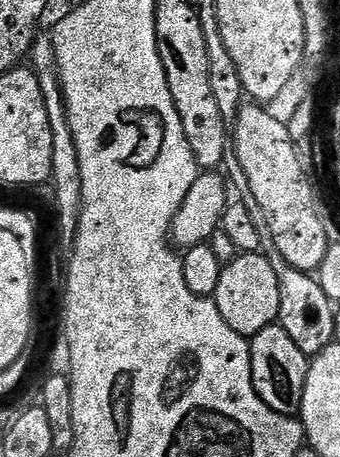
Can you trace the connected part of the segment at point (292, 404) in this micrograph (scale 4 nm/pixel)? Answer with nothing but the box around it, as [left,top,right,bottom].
[249,324,310,417]

